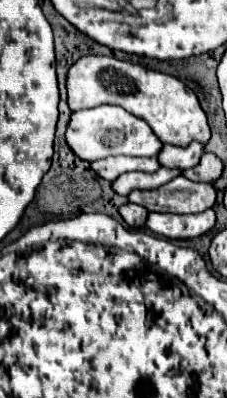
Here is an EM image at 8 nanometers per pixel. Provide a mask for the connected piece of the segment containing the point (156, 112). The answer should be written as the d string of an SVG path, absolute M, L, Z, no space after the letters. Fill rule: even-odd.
M87 55L71 65L67 77L67 95L71 111L91 109L97 105L119 105L129 113L145 119L153 133L169 145L189 145L191 141L207 143L211 137L211 129L207 123L207 115L199 105L197 95L183 85L179 79L151 71L143 65L119 61L115 57L97 57Z

